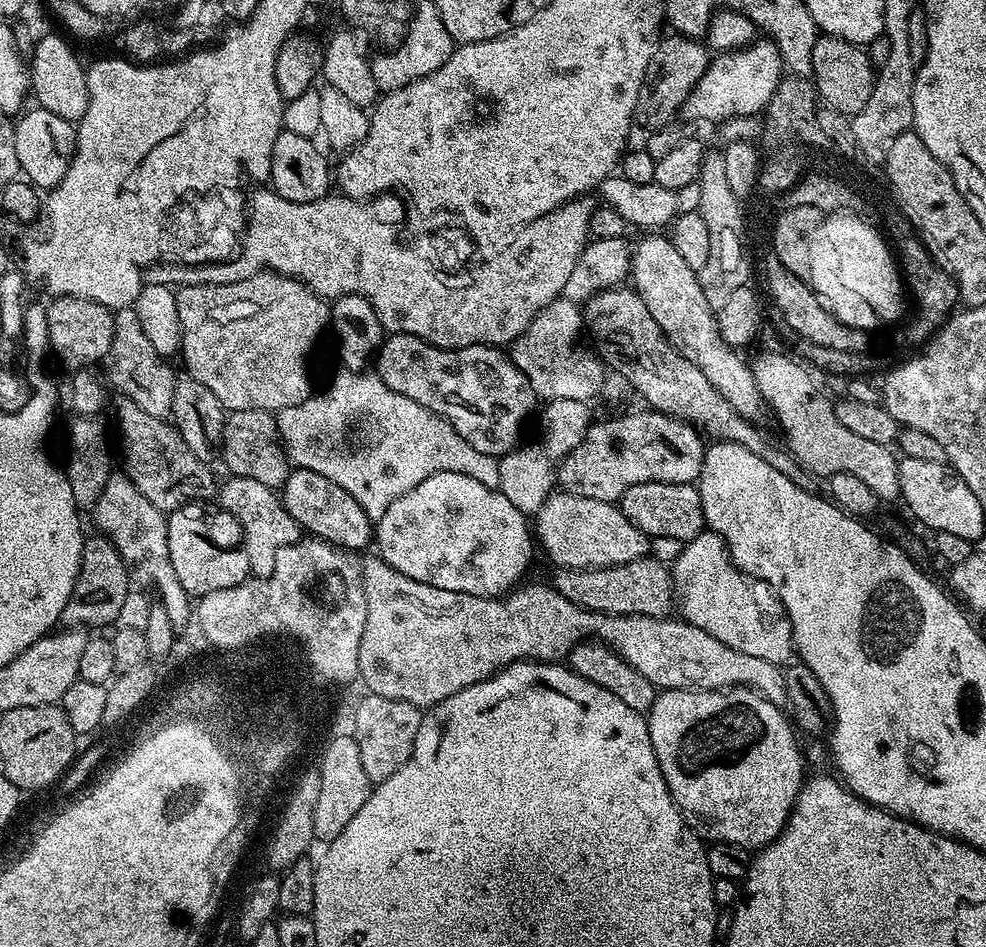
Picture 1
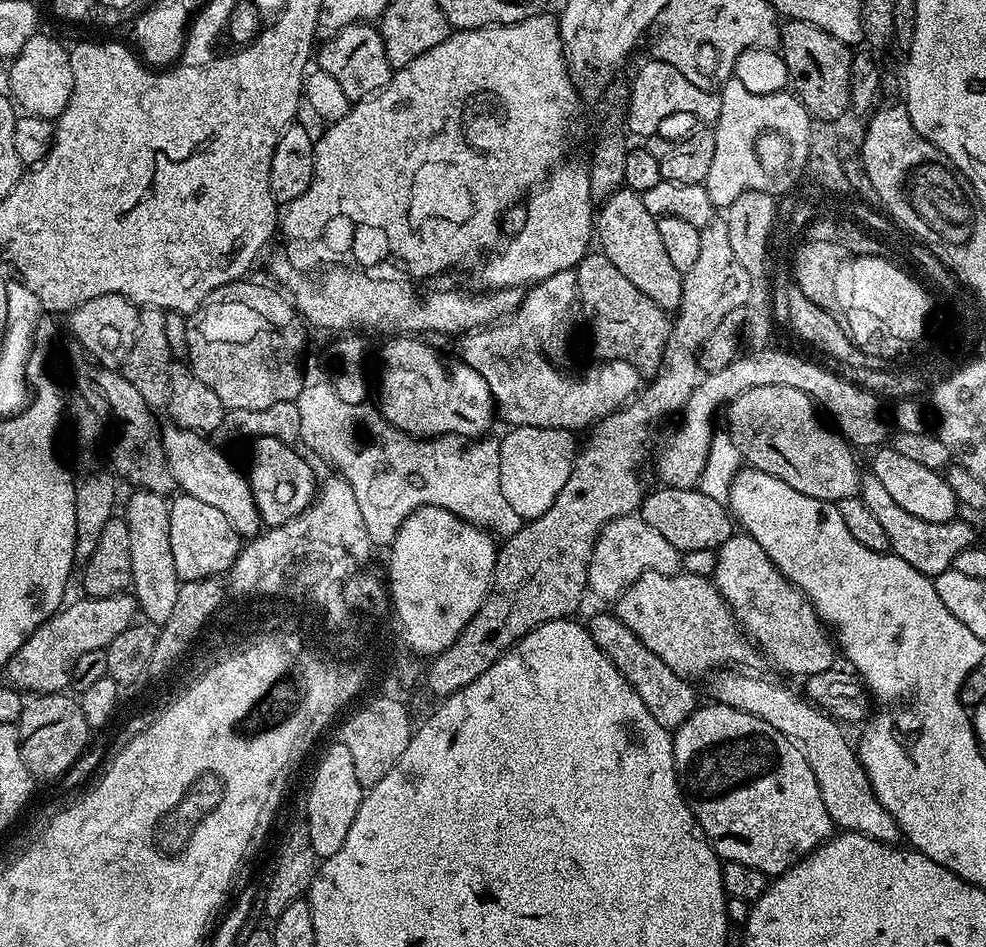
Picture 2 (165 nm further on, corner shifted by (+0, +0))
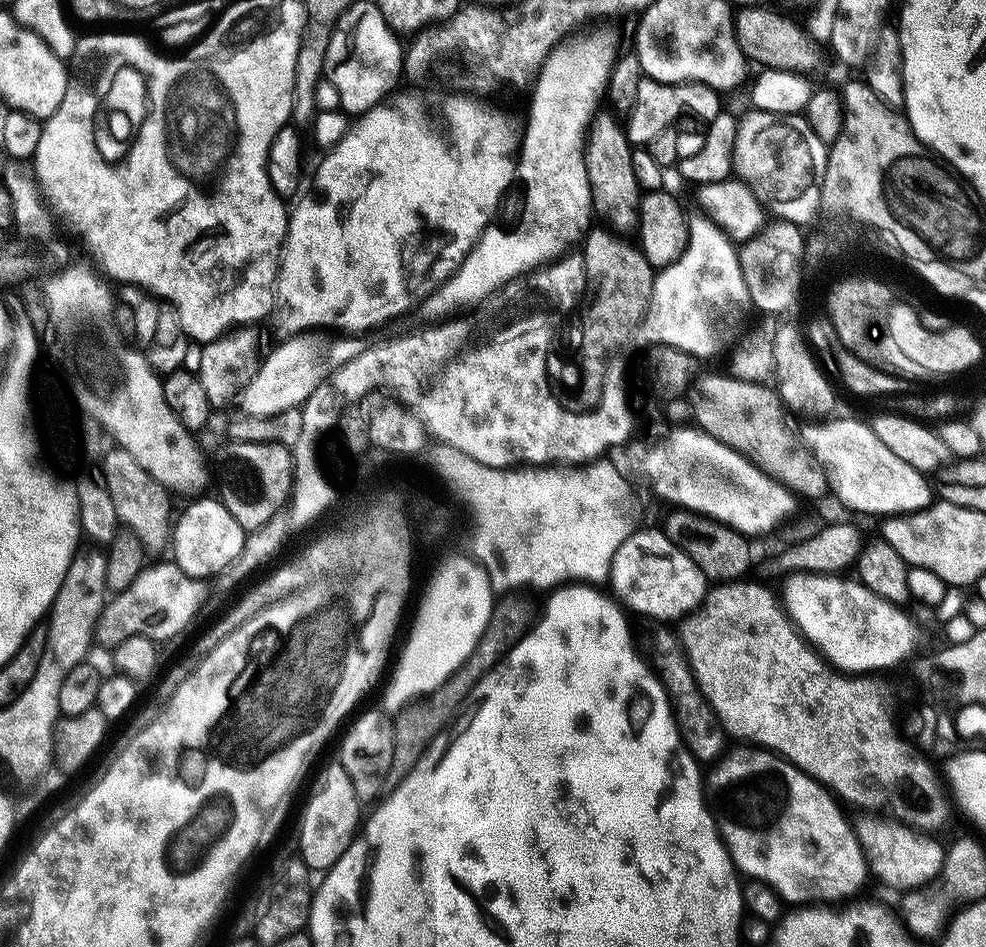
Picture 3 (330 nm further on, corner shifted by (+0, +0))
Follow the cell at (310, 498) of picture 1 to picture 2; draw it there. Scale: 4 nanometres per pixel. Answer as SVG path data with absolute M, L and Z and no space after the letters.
M262 436L253 439L251 444L252 465L246 468L246 475L261 521L268 528L274 528L302 516L317 497L318 479L311 466L291 448L291 443L278 438Z

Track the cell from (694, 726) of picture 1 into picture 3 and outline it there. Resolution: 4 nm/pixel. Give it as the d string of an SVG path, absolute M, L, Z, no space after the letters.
M759 746L736 747L740 748L733 752L725 751L709 767L713 767L709 772L707 769L702 783L704 799L712 809L720 839L736 865L737 873L766 882L766 886L774 889L781 900L792 906L808 906L813 902L844 902L855 897L855 892L870 880L870 873L855 827L836 805L837 797L777 752L769 752L767 748Z

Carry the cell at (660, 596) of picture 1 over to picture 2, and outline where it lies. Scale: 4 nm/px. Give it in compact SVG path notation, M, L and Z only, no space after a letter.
M681 571L674 576L647 572L642 574L614 601L614 614L674 674L685 678L703 677L725 666L748 666L757 649L736 622L736 616L707 576Z

